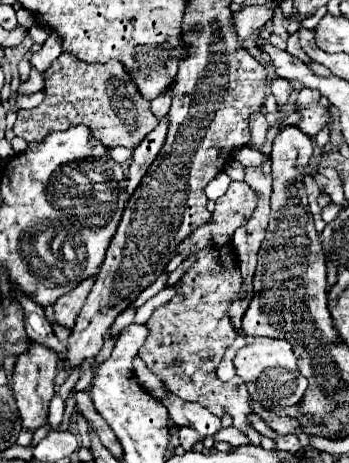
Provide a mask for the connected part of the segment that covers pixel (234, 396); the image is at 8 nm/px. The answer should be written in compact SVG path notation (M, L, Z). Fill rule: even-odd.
M231 182L229 190L215 202L215 210L211 216L211 222L197 228L189 238L185 238L183 246L177 248L177 252L185 254L197 254L197 262L185 272L185 276L179 282L179 290L175 298L167 304L169 316L151 316L147 320L149 336L145 344L139 350L139 356L145 360L151 372L155 372L165 386L171 390L171 394L201 404L215 416L229 414L233 416L233 426L239 428L247 440L255 446L261 444L261 434L249 424L251 404L249 394L245 390L245 384L239 378L233 378L229 382L221 382L215 374L219 362L223 360L225 350L233 344L237 332L229 322L229 308L233 302L233 296L241 288L241 272L239 264L233 262L233 252L227 246L231 234L243 226L255 212L257 196L245 182ZM169 358L177 358L181 366L173 366L173 370L165 370L163 364L169 362Z

